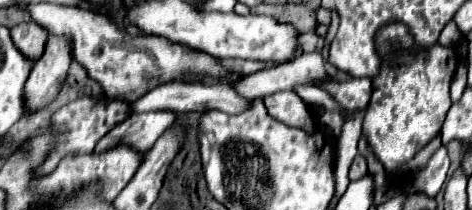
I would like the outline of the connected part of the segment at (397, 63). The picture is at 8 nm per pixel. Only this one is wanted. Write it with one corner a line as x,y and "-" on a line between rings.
387,23
379,27
375,33
375,47
381,57
381,67
371,79
373,93
363,119
363,131
391,179
397,184
408,183
409,174
399,175
395,169
401,163
411,161
419,149
439,135
451,107
449,85
455,71
455,59
451,57
451,47
443,45
413,53
413,37
403,23

